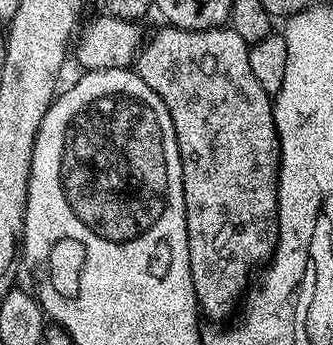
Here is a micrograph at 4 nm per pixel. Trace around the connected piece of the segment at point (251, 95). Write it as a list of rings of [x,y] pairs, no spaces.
[[[169,24],[163,25],[163,27],[163,30],[156,31],[151,38],[149,35],[145,39],[136,59],[136,73],[140,76],[140,80],[144,80],[144,84],[148,84],[148,88],[152,88],[152,92],[156,92],[156,96],[160,96],[160,100],[164,100],[164,108],[168,108],[168,116],[172,116],[172,128],[176,128],[176,140],[182,165],[184,212],[188,228],[188,260],[192,268],[192,284],[196,292],[201,317],[203,319],[210,318],[206,320],[211,323],[222,324],[235,317],[236,311],[251,285],[250,273],[269,263],[278,243],[278,168],[282,164],[282,149],[278,143],[278,133],[274,123],[274,104],[271,94],[264,92],[264,88],[260,88],[256,76],[252,73],[252,67],[248,61],[251,43],[246,42],[244,36],[240,36],[235,30],[229,28],[182,30],[178,26]]]

